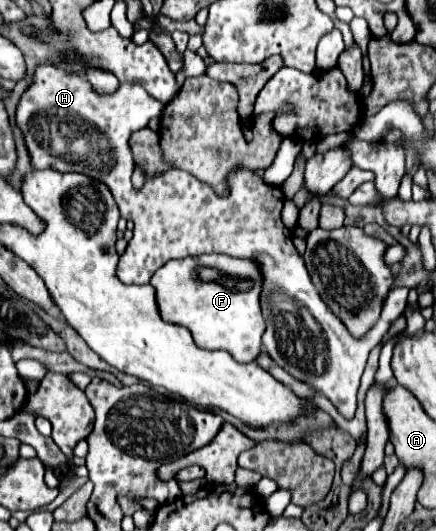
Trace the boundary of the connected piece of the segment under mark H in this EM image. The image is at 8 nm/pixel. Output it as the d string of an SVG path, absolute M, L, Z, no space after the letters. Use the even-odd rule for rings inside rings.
M56 58L56 60L44 60L36 66L32 82L24 90L16 106L16 126L24 134L24 144L28 148L32 168L36 170L56 168L60 172L74 170L108 184L120 208L122 218L128 218L134 222L134 236L128 242L128 248L120 256L120 264L118 264L118 278L124 284L148 284L152 274L158 268L162 268L168 260L186 258L186 256L216 252L216 254L226 254L232 258L248 258L248 260L258 262L260 272L264 276L264 292L260 294L260 306L262 306L262 316L266 322L266 332L262 336L262 344L266 352L278 366L282 366L296 380L302 380L306 384L310 382L310 386L314 386L328 400L332 400L338 412L350 420L356 412L356 392L360 388L360 378L362 378L368 354L380 342L380 338L390 328L390 324L404 312L408 304L408 288L392 290L386 298L386 308L382 308L382 314L378 322L372 326L372 330L362 338L354 338L348 332L348 328L342 324L342 320L328 308L328 304L324 304L324 300L320 298L320 292L312 284L310 274L304 266L304 260L298 254L296 246L292 244L292 232L288 232L280 220L284 194L278 186L266 184L260 176L256 176L248 168L234 168L226 176L228 196L218 196L210 188L210 184L200 182L188 172L168 170L152 180L146 180L144 188L136 192L130 180L134 172L134 164L132 164L132 152L128 148L128 138L132 136L132 132L144 128L150 122L150 118L162 116L162 112L164 112L164 104L160 104L160 100L144 92L144 88L140 88L138 84L120 84L114 94L98 94L94 92L90 82L84 78L80 64Z

